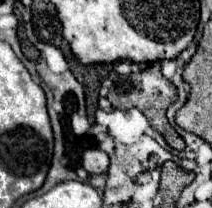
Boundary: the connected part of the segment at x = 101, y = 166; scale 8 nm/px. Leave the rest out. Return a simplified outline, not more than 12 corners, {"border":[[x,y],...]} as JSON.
{"border":[[98,147],[84,151],[81,164],[89,174],[105,174],[109,156]]}

